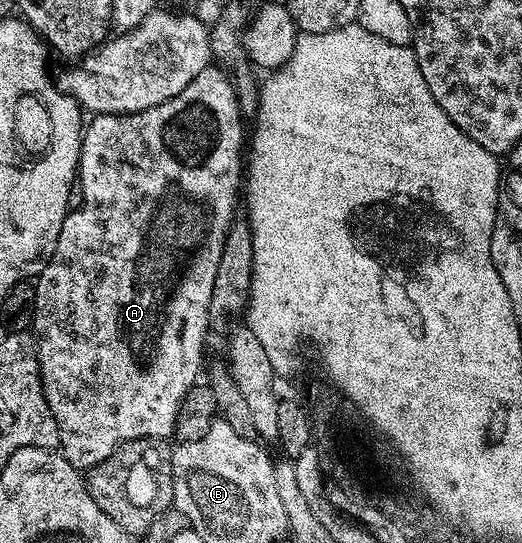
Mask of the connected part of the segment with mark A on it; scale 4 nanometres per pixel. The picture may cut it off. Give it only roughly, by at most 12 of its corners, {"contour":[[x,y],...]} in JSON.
{"contour":[[208,67],[86,122],[33,336],[63,458],[174,434],[241,201]]}

